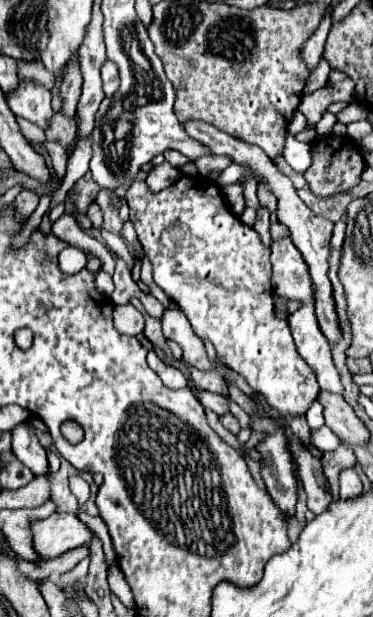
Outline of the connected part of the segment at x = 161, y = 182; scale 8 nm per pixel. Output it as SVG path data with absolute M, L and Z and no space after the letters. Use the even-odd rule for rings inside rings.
M162 162L160 166L154 166L146 178L146 184L154 190L154 192L160 192L164 188L168 188L170 184L174 184L176 180L180 178L180 170L174 168L172 164L166 164Z

